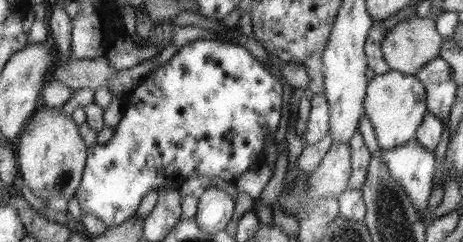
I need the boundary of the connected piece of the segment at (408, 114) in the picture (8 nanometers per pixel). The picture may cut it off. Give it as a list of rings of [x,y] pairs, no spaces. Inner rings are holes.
[[[396,71],[386,74],[376,74],[368,81],[366,97],[364,98],[364,116],[370,119],[379,146],[388,151],[404,146],[415,138],[416,132],[426,116],[425,86],[415,77]]]

